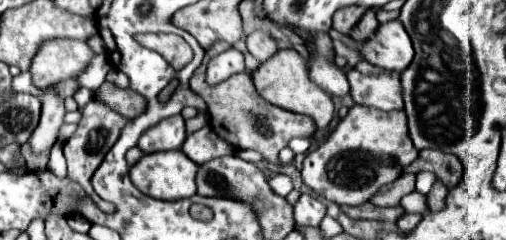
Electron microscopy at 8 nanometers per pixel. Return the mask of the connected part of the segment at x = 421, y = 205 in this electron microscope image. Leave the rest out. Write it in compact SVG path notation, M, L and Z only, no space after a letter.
M414 191L410 195L406 195L406 199L402 199L400 207L406 209L406 213L412 213L414 209L418 209L418 215L424 215L428 211L428 203L426 203L426 195Z

